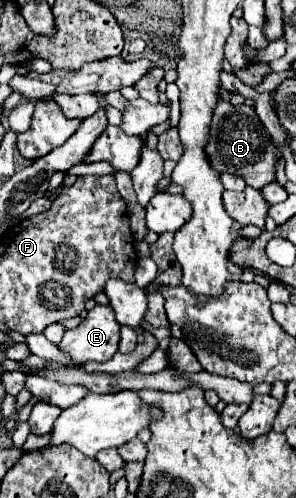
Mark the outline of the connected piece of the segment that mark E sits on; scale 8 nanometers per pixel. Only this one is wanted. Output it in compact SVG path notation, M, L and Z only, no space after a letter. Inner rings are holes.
M95 305L75 329L63 335L59 349L75 363L109 361L119 349L119 333L121 325L113 309L109 305Z

